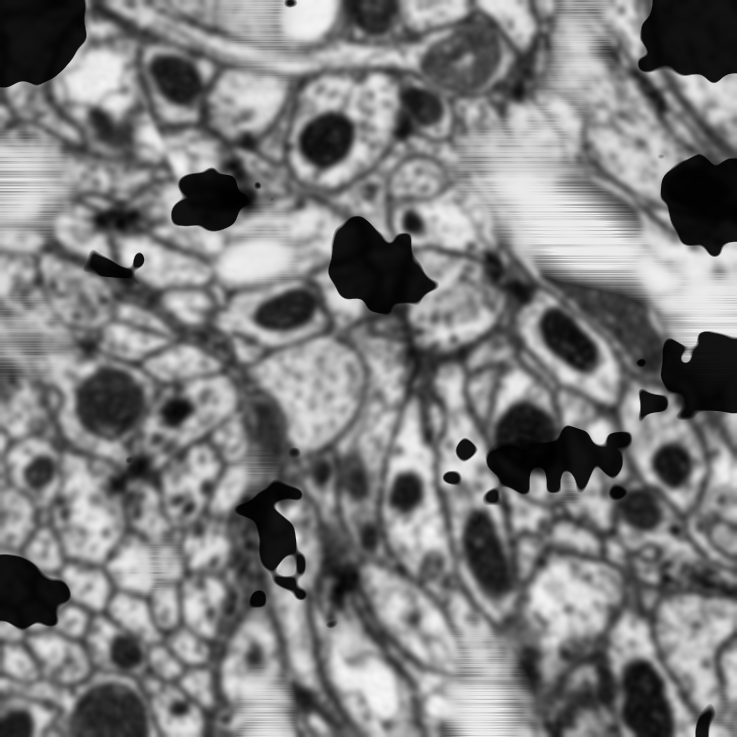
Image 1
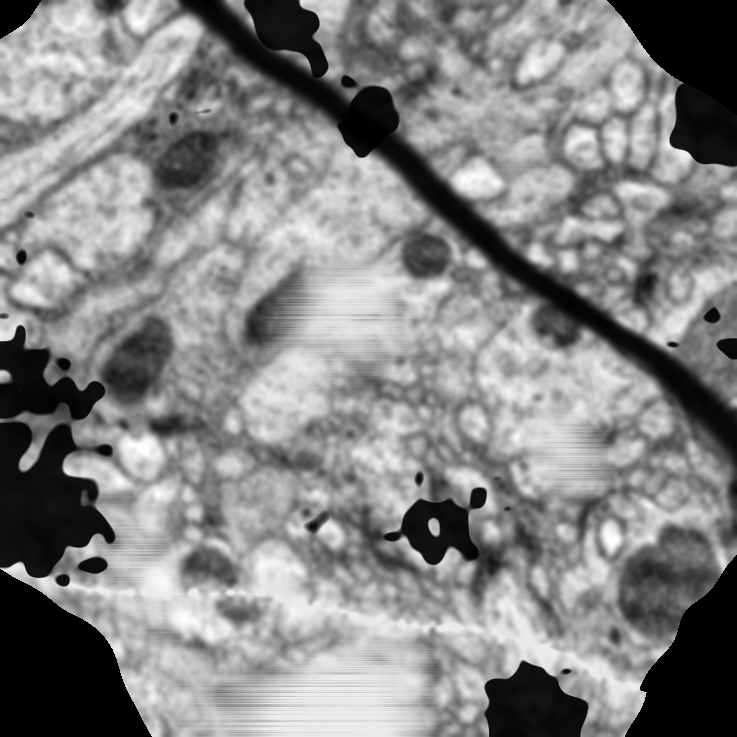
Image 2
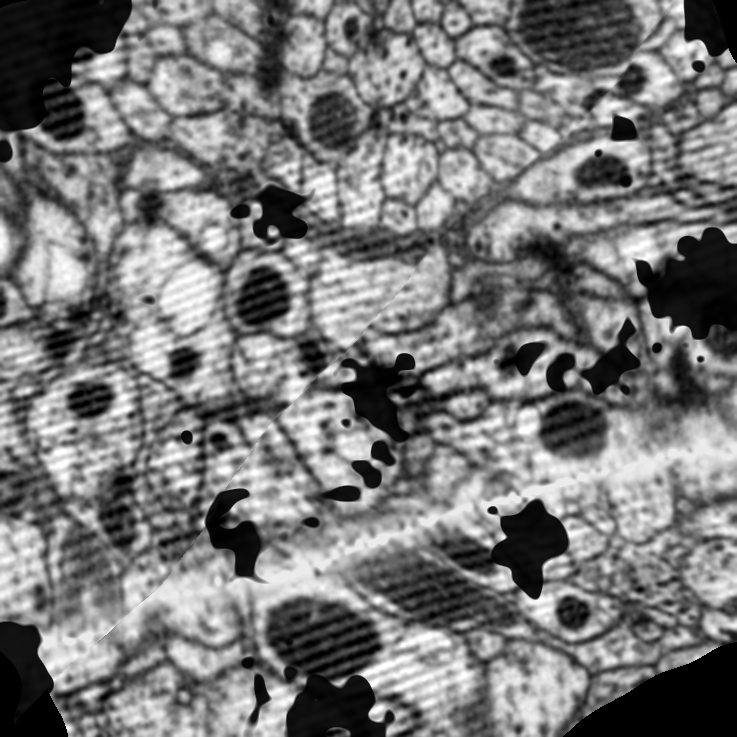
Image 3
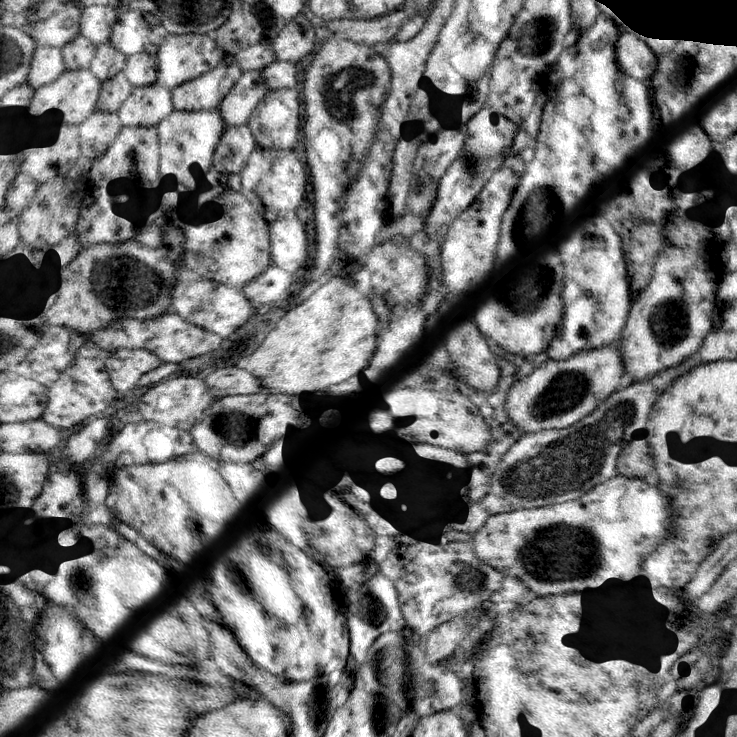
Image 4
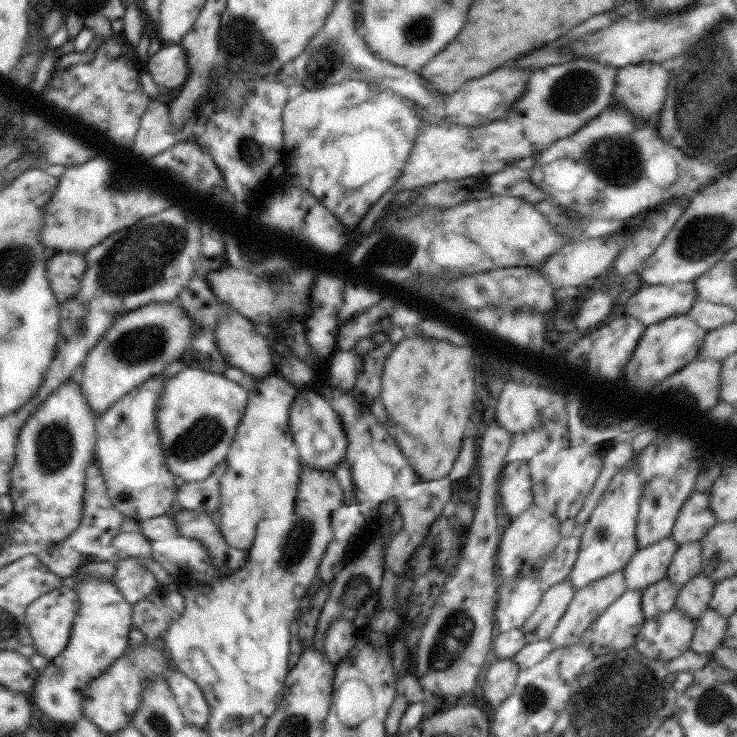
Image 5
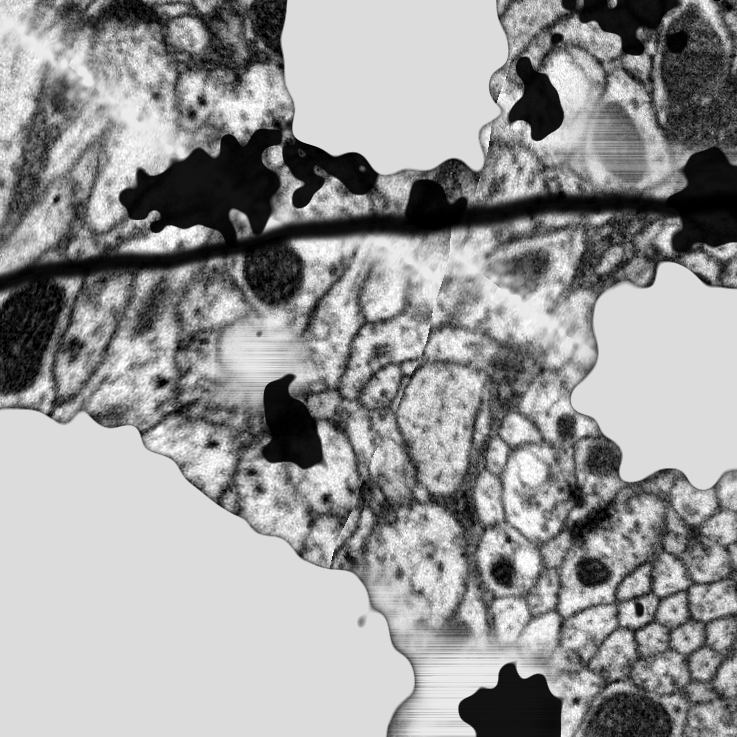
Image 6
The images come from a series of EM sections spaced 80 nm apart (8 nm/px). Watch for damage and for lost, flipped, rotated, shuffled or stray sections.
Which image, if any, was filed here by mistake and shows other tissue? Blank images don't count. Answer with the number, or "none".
2

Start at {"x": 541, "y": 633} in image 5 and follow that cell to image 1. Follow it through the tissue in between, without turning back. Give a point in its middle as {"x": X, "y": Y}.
{"x": 163, "y": 602}

